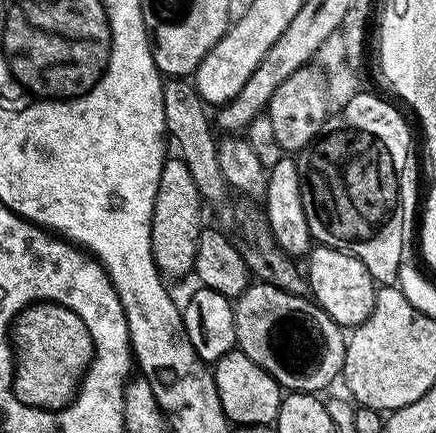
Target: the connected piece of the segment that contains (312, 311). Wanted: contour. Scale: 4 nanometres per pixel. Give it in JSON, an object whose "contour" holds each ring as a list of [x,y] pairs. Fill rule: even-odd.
{"contour":[[[250,283],[233,301],[236,348],[259,363],[270,373],[282,390],[294,393],[320,394],[333,380],[342,376],[345,368],[345,343],[347,333],[336,325],[316,300],[297,296],[279,287]],[[301,333],[313,340],[313,354],[301,357]]]}

